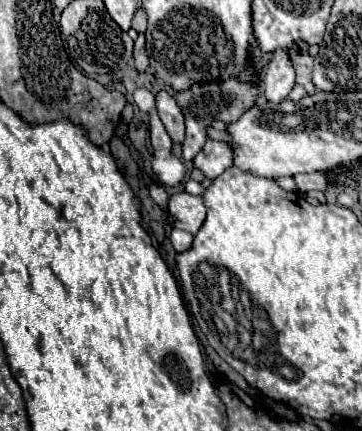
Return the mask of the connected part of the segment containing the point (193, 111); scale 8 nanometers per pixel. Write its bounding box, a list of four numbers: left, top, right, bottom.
[174,79,258,161]

